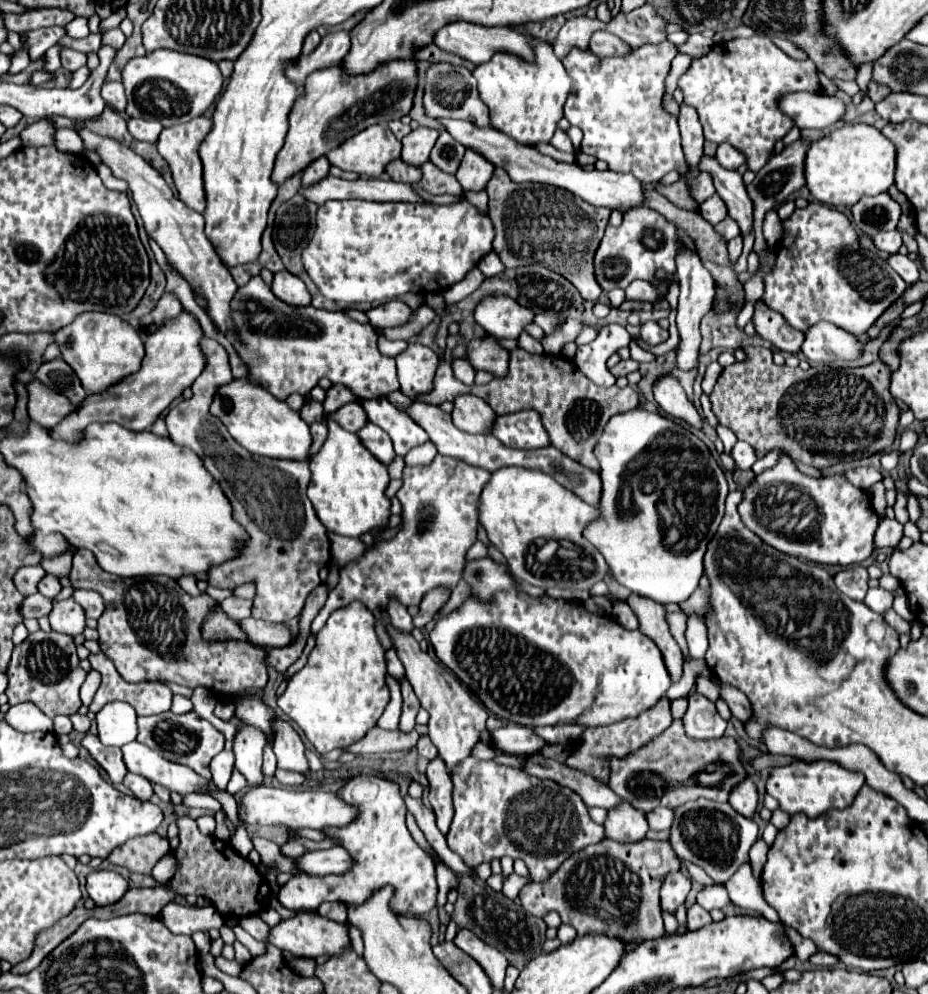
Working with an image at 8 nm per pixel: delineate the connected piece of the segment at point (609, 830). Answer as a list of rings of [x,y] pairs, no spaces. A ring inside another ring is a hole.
[[[628,802],[626,806],[618,806],[618,810],[610,810],[604,822],[606,838],[616,842],[640,842],[648,832],[646,816],[632,808]]]

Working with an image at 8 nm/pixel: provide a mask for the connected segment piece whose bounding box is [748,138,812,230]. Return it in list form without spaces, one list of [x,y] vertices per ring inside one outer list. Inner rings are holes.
[[[798,138],[796,142],[784,146],[784,150],[776,156],[770,158],[770,162],[766,162],[766,166],[756,174],[754,182],[748,186],[748,194],[754,202],[754,228],[760,226],[762,230],[762,220],[764,214],[772,208],[778,208],[782,202],[786,202],[786,198],[794,192],[798,192],[802,186],[806,186],[806,178],[804,178],[804,160],[806,160],[806,152],[810,148],[812,140],[806,138]]]

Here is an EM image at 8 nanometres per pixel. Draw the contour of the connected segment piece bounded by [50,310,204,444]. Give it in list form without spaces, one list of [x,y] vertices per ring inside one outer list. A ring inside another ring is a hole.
[[[184,310],[178,318],[166,322],[160,330],[148,336],[146,356],[138,372],[118,380],[104,392],[88,394],[88,398],[84,398],[74,412],[70,412],[58,426],[50,428],[50,436],[74,444],[82,440],[84,428],[92,422],[116,422],[134,432],[148,430],[156,422],[156,418],[170,406],[170,402],[178,398],[184,388],[192,386],[192,382],[204,370],[200,338],[202,338],[200,324],[190,312]]]

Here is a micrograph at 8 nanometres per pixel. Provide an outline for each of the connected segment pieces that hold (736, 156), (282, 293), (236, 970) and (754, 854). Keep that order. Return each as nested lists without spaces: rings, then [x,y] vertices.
[[[728,142],[718,144],[716,158],[718,158],[718,162],[720,162],[724,168],[728,168],[728,170],[736,170],[738,166],[746,164],[746,156],[744,156],[738,148],[734,148],[732,144],[728,144]]]
[[[288,270],[276,272],[272,280],[272,290],[278,298],[282,298],[288,304],[310,304],[310,294],[300,278],[294,278],[294,274],[288,274]]]
[[[215,957],[215,965],[224,973],[238,976],[242,970],[242,965],[234,960],[226,960],[224,957]]]
[[[758,838],[758,842],[752,846],[750,850],[750,860],[752,860],[752,874],[754,878],[760,878],[762,868],[766,864],[766,854],[768,854],[768,846],[762,838]]]

